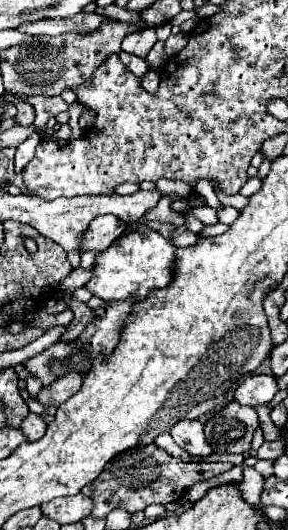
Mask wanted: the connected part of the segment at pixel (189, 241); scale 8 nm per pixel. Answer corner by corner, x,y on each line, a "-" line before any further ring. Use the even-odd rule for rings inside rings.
185,230
184,232
171,238
172,244
174,244
176,248
194,245
199,239
201,239
200,235
189,230

